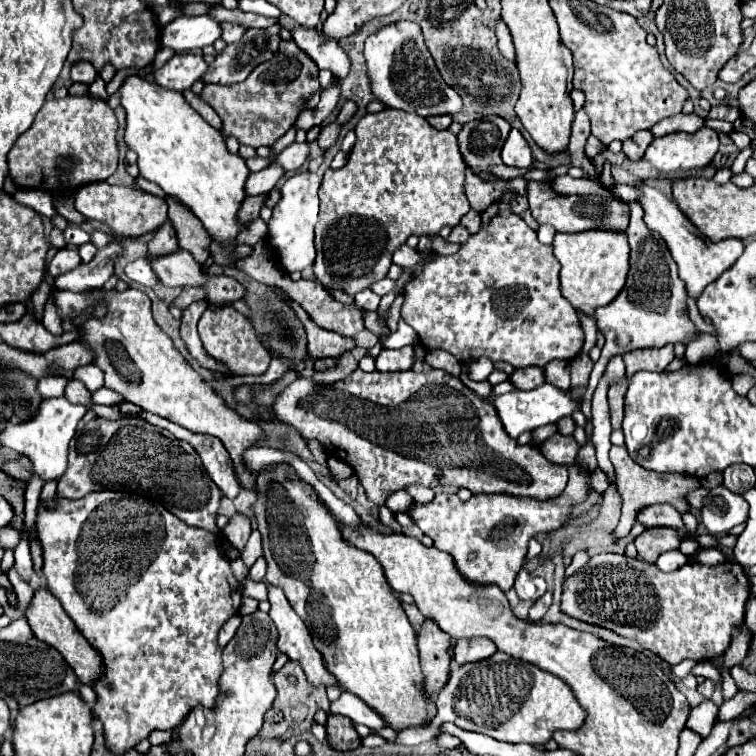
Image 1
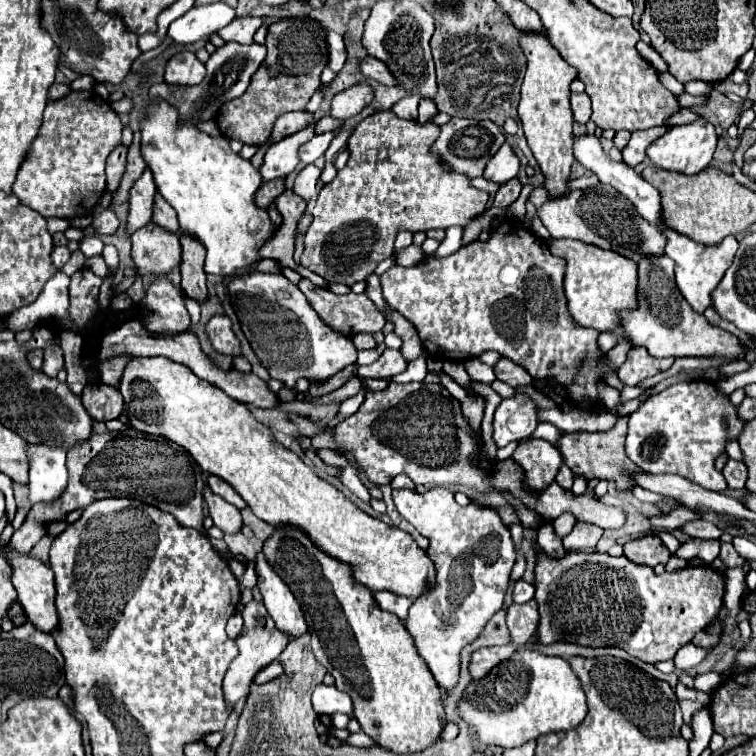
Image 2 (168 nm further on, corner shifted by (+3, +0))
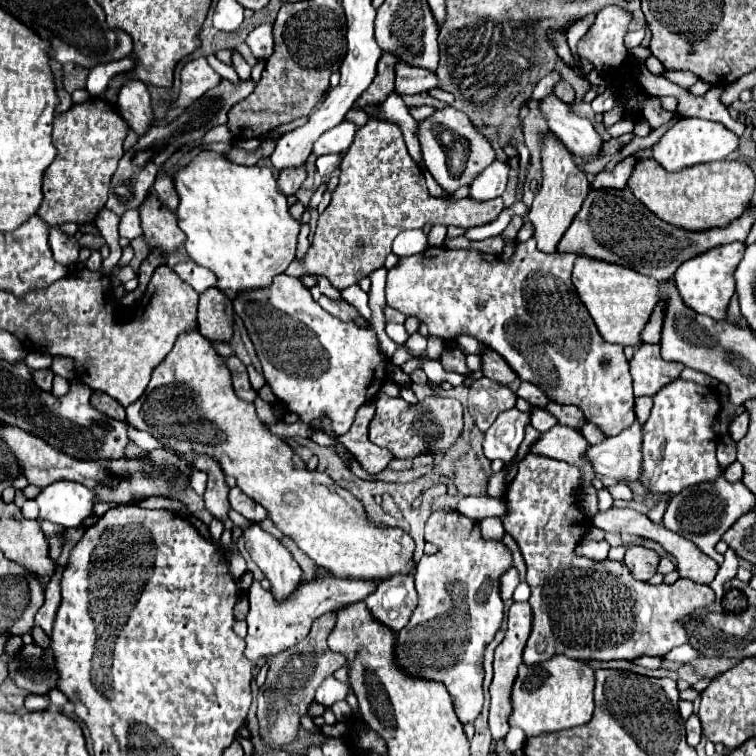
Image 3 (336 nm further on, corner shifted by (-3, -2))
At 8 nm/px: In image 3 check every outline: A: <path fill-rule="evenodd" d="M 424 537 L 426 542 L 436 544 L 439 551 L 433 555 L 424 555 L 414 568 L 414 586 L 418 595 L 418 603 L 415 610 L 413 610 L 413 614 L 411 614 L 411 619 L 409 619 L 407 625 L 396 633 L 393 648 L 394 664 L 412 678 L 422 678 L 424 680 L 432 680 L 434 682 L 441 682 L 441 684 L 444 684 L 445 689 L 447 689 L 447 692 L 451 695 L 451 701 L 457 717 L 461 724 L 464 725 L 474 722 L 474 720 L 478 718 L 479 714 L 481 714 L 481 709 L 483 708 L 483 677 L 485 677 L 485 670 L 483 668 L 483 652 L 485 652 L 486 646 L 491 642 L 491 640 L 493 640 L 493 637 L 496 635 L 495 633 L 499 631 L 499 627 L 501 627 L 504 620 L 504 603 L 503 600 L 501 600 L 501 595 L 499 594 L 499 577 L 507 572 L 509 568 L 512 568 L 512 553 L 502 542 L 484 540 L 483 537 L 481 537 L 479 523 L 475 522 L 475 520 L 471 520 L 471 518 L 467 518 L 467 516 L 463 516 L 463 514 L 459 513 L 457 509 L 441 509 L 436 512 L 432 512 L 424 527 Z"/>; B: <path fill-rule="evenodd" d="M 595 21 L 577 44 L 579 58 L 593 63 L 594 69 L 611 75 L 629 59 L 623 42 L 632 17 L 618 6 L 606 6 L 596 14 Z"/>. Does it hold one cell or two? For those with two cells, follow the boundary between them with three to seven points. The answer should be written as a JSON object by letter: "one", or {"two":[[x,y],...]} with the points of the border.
{"A":"one","B":"one"}

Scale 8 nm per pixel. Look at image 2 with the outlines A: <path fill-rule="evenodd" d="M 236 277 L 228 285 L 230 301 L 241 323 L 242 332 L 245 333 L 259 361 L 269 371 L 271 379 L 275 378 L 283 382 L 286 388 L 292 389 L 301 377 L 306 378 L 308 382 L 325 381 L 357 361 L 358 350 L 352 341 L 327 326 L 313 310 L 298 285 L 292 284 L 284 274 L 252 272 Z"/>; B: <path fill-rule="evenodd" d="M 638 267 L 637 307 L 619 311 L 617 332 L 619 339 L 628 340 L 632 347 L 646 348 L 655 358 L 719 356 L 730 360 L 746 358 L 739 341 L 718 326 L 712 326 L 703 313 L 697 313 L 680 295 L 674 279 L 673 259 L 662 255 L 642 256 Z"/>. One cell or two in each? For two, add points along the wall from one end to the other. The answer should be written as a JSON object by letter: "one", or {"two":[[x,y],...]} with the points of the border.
{"A":"one","B":"one"}

